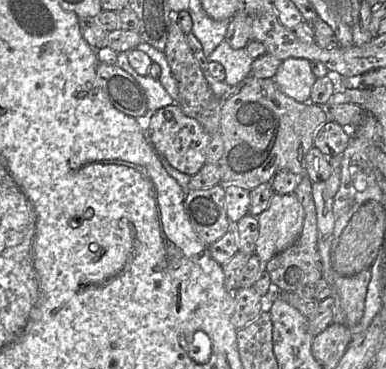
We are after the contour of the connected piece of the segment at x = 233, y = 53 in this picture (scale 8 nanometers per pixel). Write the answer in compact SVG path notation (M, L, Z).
M222 41L207 58L208 62L219 62L225 69L224 82L230 87L243 82L251 73L254 61L246 50L232 49L226 41Z

